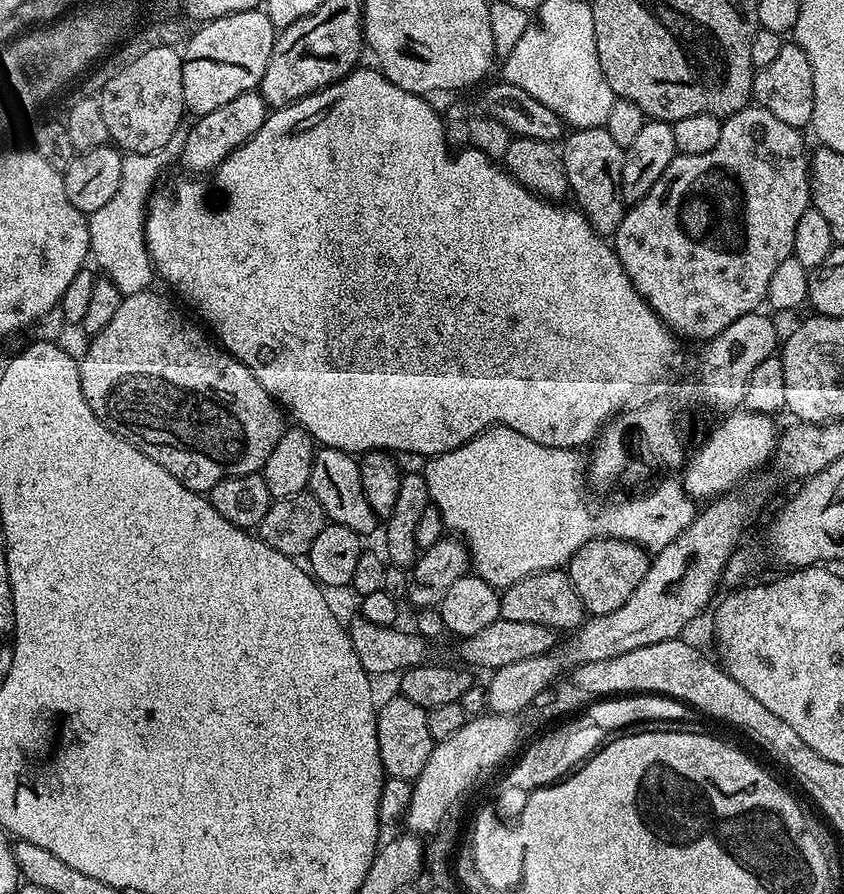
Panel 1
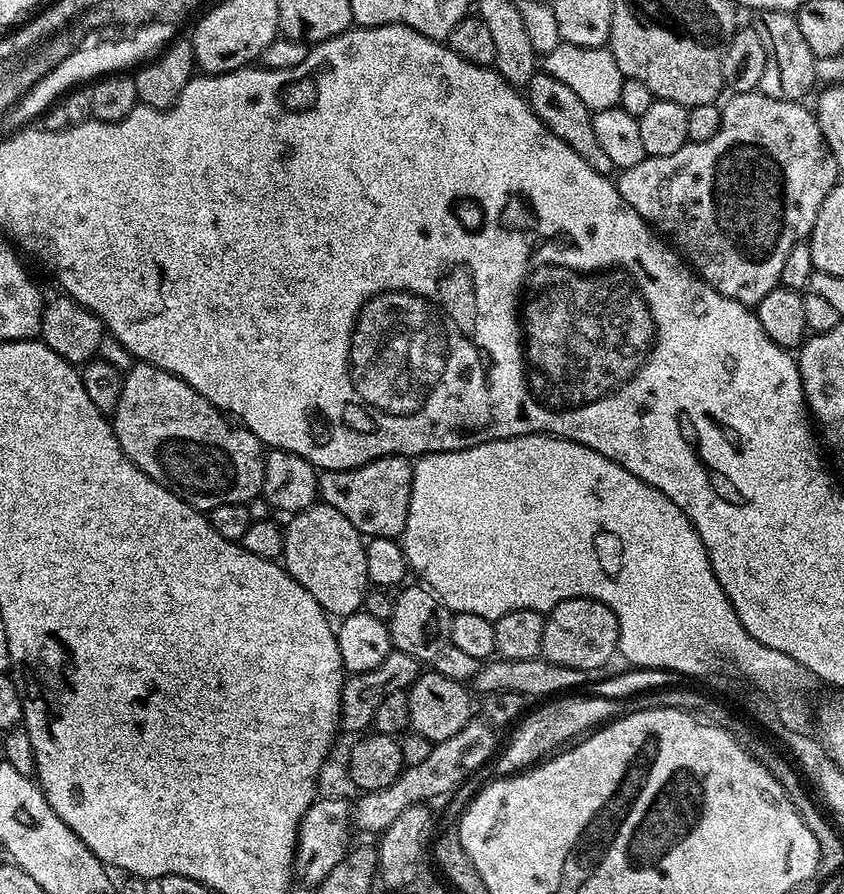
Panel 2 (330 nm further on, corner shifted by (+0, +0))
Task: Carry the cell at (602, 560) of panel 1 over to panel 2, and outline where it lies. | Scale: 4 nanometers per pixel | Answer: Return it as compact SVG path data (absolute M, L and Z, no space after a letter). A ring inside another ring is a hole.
M570 598L566 602L558 602L558 606L554 606L544 617L542 656L552 664L570 666L591 674L612 655L617 655L619 643L618 618L614 618L614 610L594 598Z

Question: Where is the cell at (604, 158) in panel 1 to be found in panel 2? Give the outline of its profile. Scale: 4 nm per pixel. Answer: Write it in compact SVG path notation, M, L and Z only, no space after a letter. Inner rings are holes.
M540 70L530 78L526 92L528 105L532 107L536 117L555 136L562 138L562 142L566 142L566 146L570 146L570 150L574 150L574 154L582 158L582 162L586 162L596 172L608 174L613 171L610 154L606 154L606 150L602 150L598 142L598 134L592 121L592 109L586 106L586 102L582 102L582 98L578 98L578 94L574 94L574 90L570 90L570 86L565 86L564 83L558 82L558 78Z

